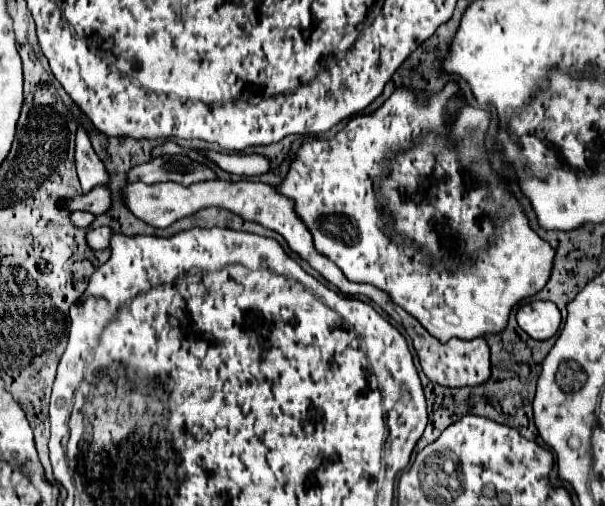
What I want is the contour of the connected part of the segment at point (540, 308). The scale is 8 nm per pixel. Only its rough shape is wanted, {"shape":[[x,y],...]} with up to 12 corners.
{"shape":[[552,302],[520,308],[520,328],[534,340],[552,338],[562,316]]}

